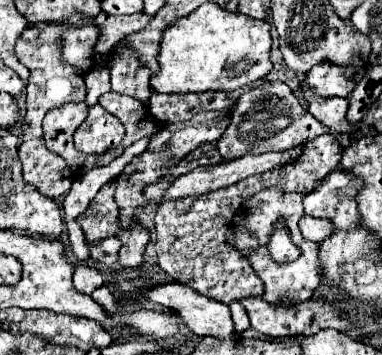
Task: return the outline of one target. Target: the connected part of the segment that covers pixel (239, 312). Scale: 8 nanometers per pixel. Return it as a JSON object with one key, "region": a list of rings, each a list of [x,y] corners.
{"region":[[[235,301],[235,303],[231,303],[231,317],[233,317],[233,323],[235,323],[235,331],[237,331],[237,335],[241,335],[243,331],[247,331],[251,325],[249,325],[249,317],[247,317],[247,313],[243,311],[243,307],[241,307],[241,301]]]}

